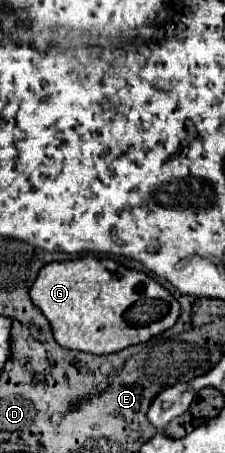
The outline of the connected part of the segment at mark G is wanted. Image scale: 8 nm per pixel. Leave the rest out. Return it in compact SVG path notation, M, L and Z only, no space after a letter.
M96 257L44 265L30 287L30 299L48 319L60 347L92 355L144 343L172 327L180 315L178 301L154 279L122 265L116 271L108 259Z

